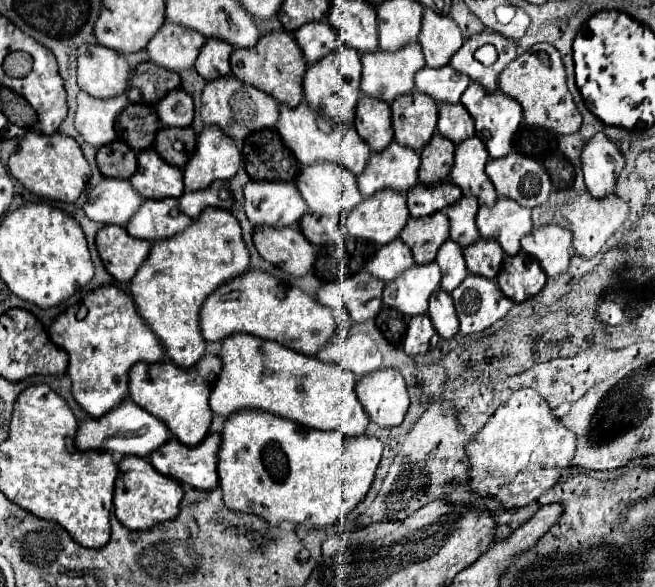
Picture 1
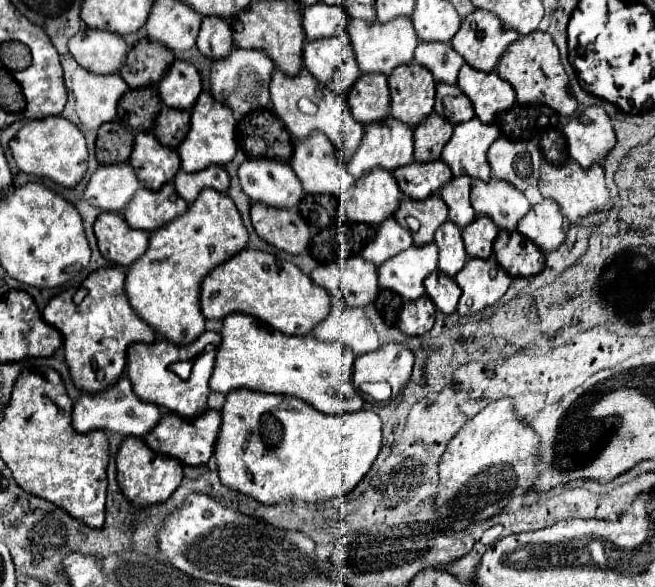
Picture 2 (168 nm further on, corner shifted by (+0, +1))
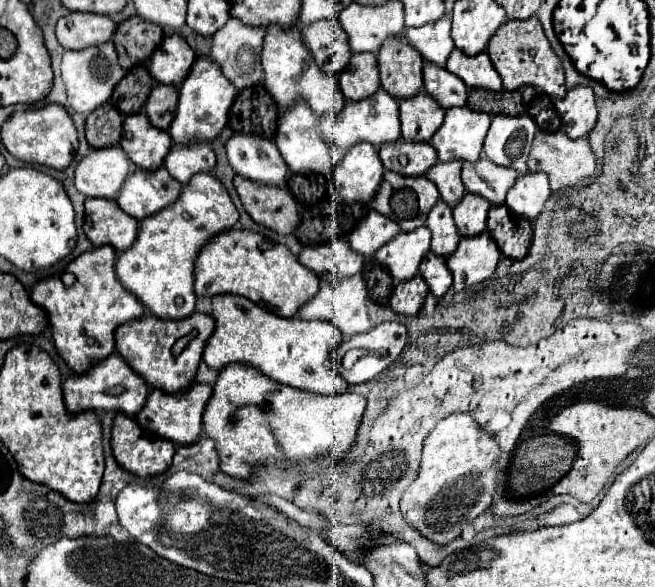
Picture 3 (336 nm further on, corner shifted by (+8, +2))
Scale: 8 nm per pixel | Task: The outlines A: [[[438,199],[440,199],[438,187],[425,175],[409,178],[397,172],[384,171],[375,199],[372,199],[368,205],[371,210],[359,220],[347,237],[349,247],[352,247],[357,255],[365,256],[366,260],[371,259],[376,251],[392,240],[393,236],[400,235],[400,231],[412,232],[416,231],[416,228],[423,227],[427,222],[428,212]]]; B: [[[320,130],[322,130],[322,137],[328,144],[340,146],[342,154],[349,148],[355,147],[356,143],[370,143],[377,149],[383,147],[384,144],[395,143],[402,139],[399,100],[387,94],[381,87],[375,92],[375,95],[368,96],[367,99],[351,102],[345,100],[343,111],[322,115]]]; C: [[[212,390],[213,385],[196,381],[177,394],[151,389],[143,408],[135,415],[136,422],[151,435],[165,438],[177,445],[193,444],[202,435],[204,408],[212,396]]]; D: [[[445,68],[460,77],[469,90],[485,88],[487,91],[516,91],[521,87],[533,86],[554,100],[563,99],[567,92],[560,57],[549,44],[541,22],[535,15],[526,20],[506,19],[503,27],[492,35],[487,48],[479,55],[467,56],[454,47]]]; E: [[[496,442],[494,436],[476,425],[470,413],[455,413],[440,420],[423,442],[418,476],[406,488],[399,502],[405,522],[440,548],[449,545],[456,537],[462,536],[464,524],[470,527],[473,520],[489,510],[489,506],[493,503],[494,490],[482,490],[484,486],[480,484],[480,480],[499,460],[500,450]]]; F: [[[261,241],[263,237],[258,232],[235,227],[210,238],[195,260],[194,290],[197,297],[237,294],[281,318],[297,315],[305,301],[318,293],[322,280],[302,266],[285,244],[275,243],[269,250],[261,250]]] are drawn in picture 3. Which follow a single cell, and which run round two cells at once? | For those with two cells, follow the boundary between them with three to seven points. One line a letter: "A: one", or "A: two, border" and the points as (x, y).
A: two, border (371, 209), (375, 209), (391, 219), (401, 230)
B: one
C: one
D: two, border (485, 51), (499, 76), (503, 88)
E: one
F: one

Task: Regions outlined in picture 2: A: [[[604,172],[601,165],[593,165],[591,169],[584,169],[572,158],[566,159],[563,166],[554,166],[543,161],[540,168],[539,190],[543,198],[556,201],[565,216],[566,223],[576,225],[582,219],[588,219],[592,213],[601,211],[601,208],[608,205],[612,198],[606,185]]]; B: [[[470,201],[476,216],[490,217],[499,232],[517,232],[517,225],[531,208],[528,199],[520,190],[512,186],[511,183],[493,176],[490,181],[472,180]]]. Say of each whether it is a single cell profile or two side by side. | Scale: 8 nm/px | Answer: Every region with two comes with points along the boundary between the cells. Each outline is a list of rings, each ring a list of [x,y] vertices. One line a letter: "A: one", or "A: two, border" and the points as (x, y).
A: one
B: one

